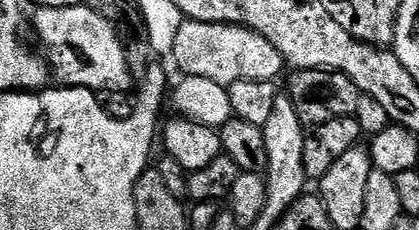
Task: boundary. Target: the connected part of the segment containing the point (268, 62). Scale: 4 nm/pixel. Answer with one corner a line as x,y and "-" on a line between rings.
184,20
177,32
173,61
184,70
182,73
186,77
213,80
217,84
226,87
233,85
237,80
265,80
266,82
275,82
278,79
278,74
282,70
285,70
285,63
281,52
277,52
277,48
273,48
273,44
269,44
269,40
265,40
265,36
248,30
246,26
226,26
225,24
217,24
216,22

